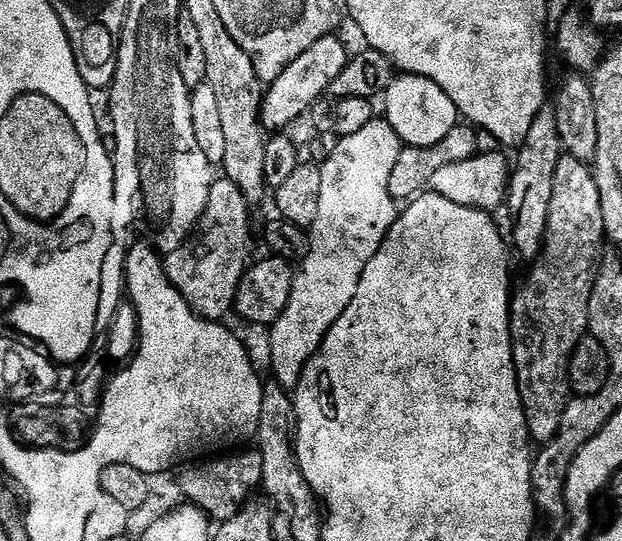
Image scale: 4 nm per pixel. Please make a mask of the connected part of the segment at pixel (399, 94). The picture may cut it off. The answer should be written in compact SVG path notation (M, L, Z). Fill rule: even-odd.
M408 72L398 75L390 84L389 90L384 93L383 102L385 102L384 117L406 147L435 146L461 122L461 113L456 103L428 76Z

